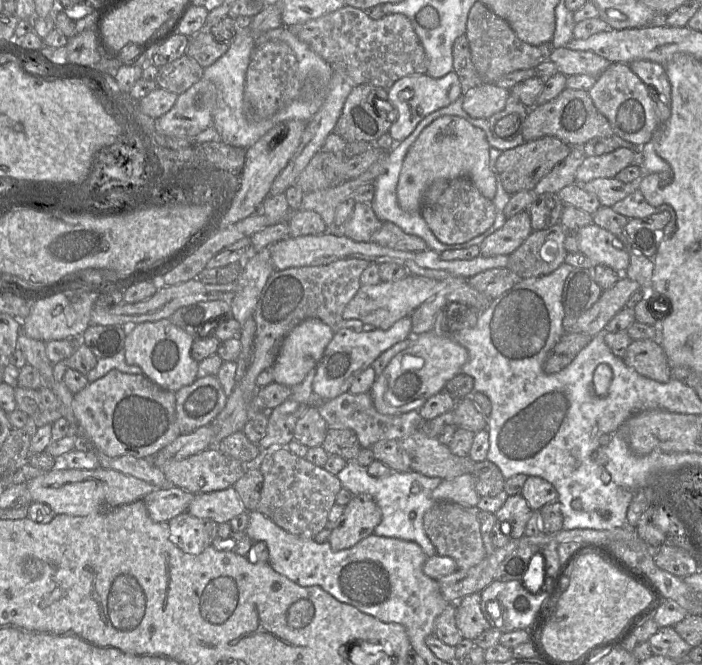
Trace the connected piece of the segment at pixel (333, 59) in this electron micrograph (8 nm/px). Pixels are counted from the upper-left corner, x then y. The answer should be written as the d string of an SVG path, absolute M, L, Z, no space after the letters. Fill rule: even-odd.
M345 5L319 18L286 27L328 62L333 70L346 73L353 87L361 84L370 84L388 91L402 77L427 73L428 59L425 50L411 22L403 14L387 14L381 19L373 20L362 9Z

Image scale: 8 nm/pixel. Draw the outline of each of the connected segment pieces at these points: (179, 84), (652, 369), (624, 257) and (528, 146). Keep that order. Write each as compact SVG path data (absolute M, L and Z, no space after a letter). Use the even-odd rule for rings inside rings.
M184 54L159 67L155 82L159 88L179 95L202 79L203 74L204 68Z
M632 340L623 361L639 374L658 382L667 382L672 378L669 362L657 340Z
M592 223L576 231L579 252L591 262L623 272L629 266L629 254L618 236Z
M545 136L525 141L520 146L504 150L496 161L497 173L504 189L510 195L523 190L533 190L542 178L569 155L571 147L559 138Z

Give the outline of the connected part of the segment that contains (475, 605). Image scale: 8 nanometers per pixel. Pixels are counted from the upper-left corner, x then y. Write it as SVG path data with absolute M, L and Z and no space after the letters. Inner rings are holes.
M480 592L466 595L457 602L455 619L457 628L465 639L475 640L491 628L481 610Z

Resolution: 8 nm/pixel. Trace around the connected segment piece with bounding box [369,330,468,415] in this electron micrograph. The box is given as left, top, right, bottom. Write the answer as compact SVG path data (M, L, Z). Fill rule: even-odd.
M433 330L411 337L410 345L398 353L387 365L370 390L375 408L381 414L402 414L419 409L433 395L442 392L446 383L461 372L468 360L468 352L459 343L449 337L436 334Z

